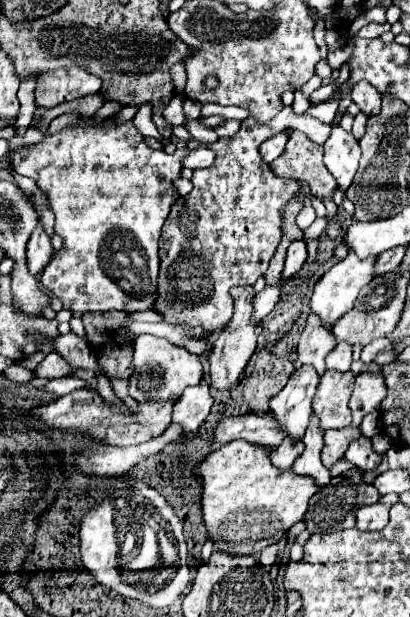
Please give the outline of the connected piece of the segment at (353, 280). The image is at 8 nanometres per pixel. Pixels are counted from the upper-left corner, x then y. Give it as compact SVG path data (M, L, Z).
M348 253L346 259L342 259L340 263L336 263L332 269L328 269L320 281L314 285L314 293L310 297L310 313L318 315L322 325L326 329L332 329L334 323L352 309L360 289L364 285L368 285L374 277L374 257L368 259L358 259L354 253Z

